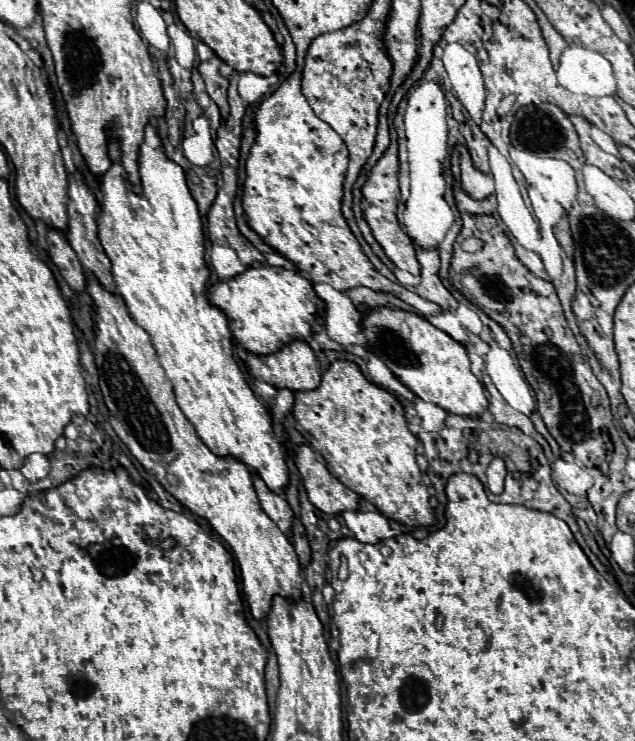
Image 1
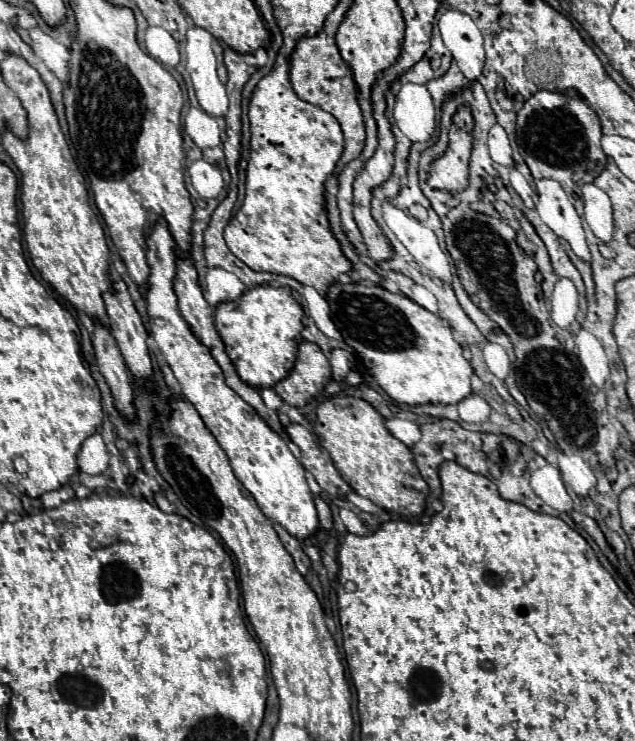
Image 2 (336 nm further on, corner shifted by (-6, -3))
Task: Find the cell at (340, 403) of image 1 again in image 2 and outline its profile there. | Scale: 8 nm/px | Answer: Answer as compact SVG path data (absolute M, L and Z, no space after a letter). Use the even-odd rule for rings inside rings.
M334 395L326 399L324 403L318 405L316 411L316 423L314 431L320 439L320 445L330 453L334 467L342 475L342 479L362 497L368 497L372 503L378 507L400 513L400 515L422 515L426 509L426 497L428 497L428 483L422 479L420 471L416 471L414 455L412 451L398 441L388 429L386 429L386 419L364 399L352 397L352 395Z

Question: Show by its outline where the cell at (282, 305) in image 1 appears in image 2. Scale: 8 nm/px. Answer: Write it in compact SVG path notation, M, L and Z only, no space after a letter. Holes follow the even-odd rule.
M256 285L256 287L250 287L248 291L244 291L238 299L224 301L216 307L216 329L226 345L226 353L232 359L242 381L246 381L250 387L272 387L274 383L278 383L292 371L298 345L302 343L302 335L300 335L304 329L302 317L304 317L304 311L302 311L300 303L292 297L288 287L274 289L270 285Z

